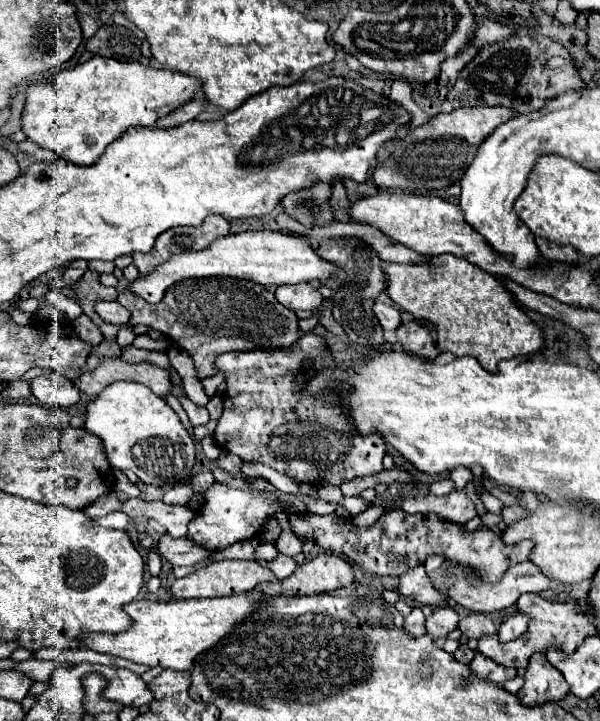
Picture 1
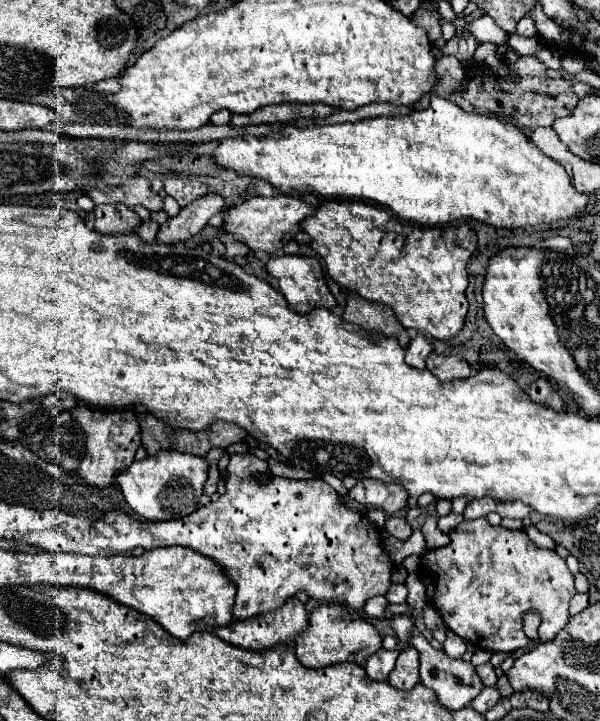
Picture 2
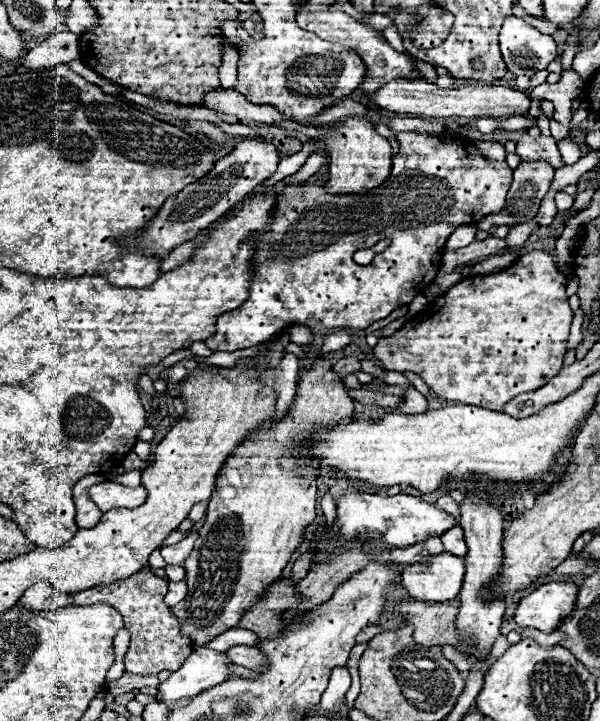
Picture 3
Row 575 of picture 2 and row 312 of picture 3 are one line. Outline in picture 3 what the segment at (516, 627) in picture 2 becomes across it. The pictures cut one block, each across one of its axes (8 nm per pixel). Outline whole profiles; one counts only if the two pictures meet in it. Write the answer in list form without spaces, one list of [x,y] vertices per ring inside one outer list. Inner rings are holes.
[[[532,250],[530,254],[520,256],[506,270],[500,270],[500,272],[494,272],[494,274],[468,276],[468,278],[460,280],[458,284],[454,284],[448,292],[438,296],[432,304],[428,302],[424,306],[424,310],[420,310],[412,320],[408,320],[396,334],[392,334],[388,338],[380,338],[378,344],[374,346],[374,356],[376,356],[376,360],[380,360],[380,366],[386,372],[402,372],[402,374],[412,372],[412,374],[418,374],[430,386],[430,390],[436,392],[440,398],[502,412],[504,404],[508,400],[512,400],[512,396],[518,396],[520,392],[532,392],[532,388],[540,388],[540,384],[546,384],[552,376],[556,376],[556,372],[560,372],[562,360],[564,360],[564,354],[566,354],[566,340],[568,340],[568,334],[570,334],[570,322],[572,322],[572,310],[570,310],[568,298],[566,298],[566,278],[564,278],[564,274],[558,270],[556,262],[552,260],[552,256],[548,252]]]

